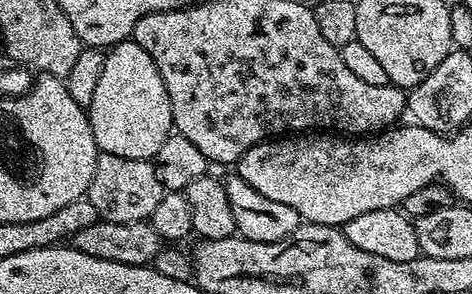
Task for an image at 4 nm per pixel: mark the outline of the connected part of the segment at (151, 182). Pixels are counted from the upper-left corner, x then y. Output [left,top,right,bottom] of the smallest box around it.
[85,154,163,223]

